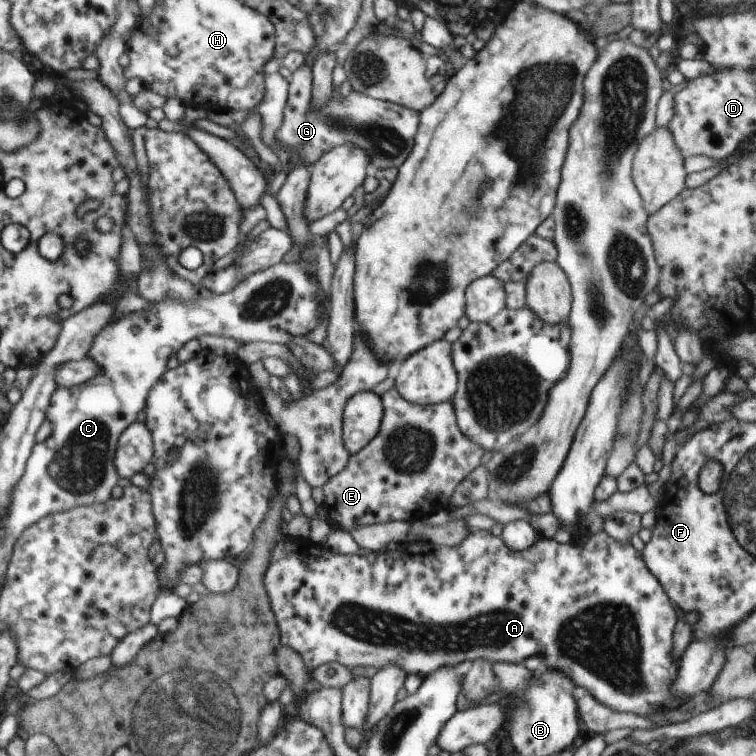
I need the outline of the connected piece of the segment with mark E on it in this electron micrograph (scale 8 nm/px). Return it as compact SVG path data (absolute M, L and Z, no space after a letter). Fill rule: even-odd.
M395 388L384 393L381 400L384 416L378 434L360 452L351 454L346 468L321 488L325 494L323 507L327 510L328 519L333 526L345 531L365 524L376 525L390 521L410 523L421 520L420 516L446 510L458 484L480 466L484 456L484 450L460 432L452 402L420 406L408 402Z

